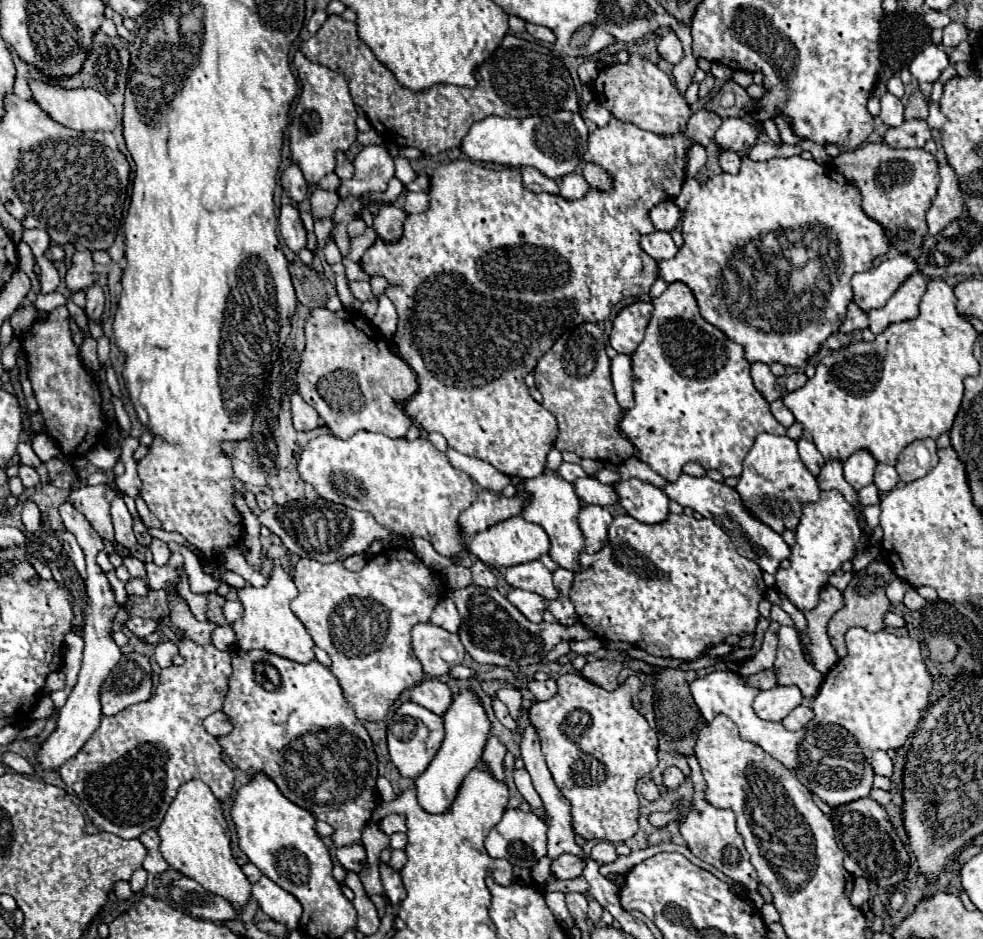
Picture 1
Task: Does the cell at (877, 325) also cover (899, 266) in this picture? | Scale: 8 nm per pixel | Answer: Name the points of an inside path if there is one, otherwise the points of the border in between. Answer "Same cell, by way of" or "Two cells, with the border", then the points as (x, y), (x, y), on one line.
Two cells, with the border (868, 313), (871, 310), (883, 308), (889, 301), (889, 298), (893, 296), (899, 289), (899, 286), (907, 279), (907, 276), (918, 271)

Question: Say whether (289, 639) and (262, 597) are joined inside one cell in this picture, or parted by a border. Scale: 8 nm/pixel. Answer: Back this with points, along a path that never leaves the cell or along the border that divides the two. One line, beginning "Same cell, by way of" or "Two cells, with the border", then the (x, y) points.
Same cell, by way of (288, 632)

